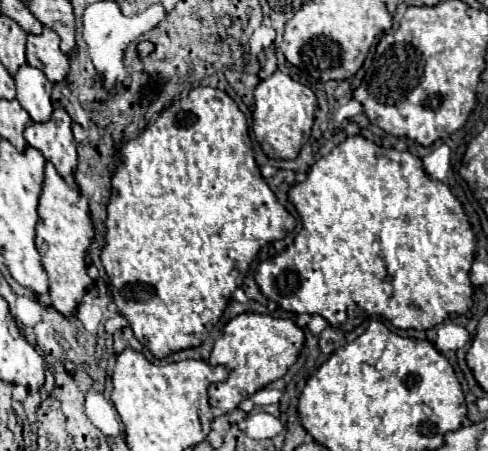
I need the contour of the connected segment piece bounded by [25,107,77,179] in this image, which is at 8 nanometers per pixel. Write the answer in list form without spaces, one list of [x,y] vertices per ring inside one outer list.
[[[57,107],[51,115],[51,121],[39,125],[33,123],[25,129],[25,141],[29,147],[35,147],[43,153],[47,161],[51,161],[57,173],[67,179],[77,169],[77,151],[75,137],[71,133],[71,119],[65,109]]]

